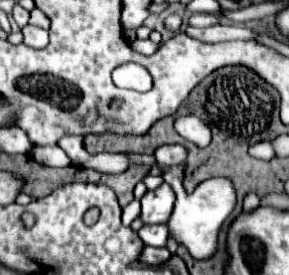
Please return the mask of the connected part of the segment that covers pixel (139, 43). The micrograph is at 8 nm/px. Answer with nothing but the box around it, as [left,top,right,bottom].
[130,39,158,55]

